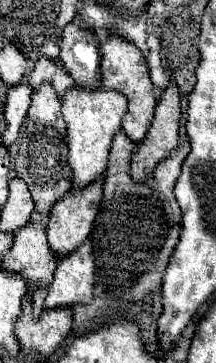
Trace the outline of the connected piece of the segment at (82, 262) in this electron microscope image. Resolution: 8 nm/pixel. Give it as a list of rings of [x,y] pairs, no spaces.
[[[89,240],[83,242],[73,254],[59,260],[45,308],[67,308],[87,304],[93,298],[93,252]]]

